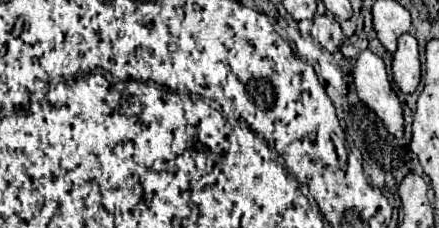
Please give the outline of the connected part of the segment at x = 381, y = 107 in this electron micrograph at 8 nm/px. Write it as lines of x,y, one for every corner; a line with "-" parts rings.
369,49
361,51
353,69
353,79
359,99
375,111
391,135
403,137
401,101
389,83
383,59
373,55

